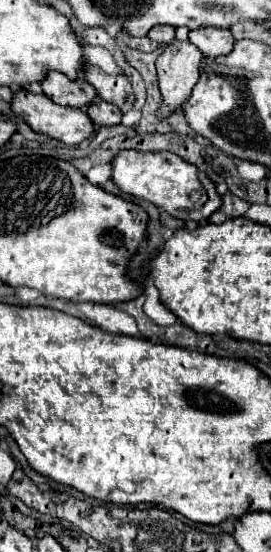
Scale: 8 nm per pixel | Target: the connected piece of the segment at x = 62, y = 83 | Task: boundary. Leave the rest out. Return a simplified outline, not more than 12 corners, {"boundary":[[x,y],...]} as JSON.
{"boundary":[[50,71],[42,89],[54,103],[86,109],[96,99],[88,81]]}

